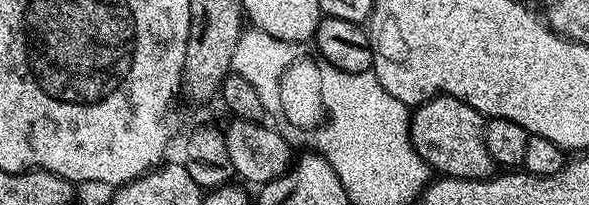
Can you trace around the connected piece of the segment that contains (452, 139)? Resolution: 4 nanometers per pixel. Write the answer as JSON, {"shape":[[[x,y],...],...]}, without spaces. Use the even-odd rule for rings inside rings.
{"shape":[[[440,95],[423,102],[411,113],[411,145],[417,155],[432,170],[460,177],[462,181],[481,181],[490,178],[497,166],[485,147],[487,121],[472,105],[456,97]]]}

